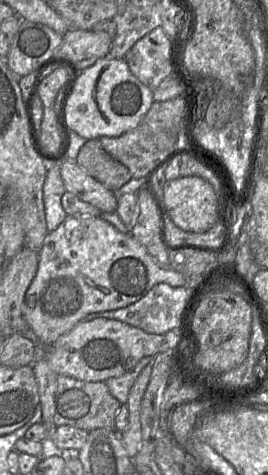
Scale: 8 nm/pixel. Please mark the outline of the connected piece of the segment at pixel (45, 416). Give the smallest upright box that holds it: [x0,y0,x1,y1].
[22,214,186,448]

